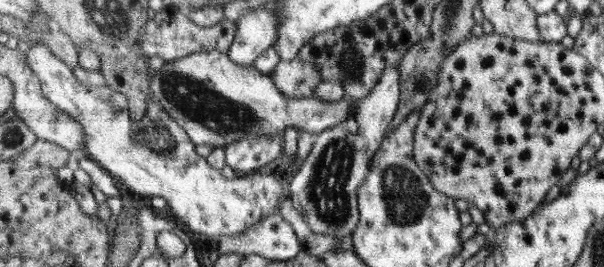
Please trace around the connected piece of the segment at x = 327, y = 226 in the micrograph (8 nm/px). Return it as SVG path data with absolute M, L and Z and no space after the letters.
M399 63L384 72L371 95L355 103L355 112L337 126L314 136L314 144L291 179L290 199L309 228L339 240L358 228L361 211L358 188L367 180L375 153L388 136L388 128L398 111L403 83Z

